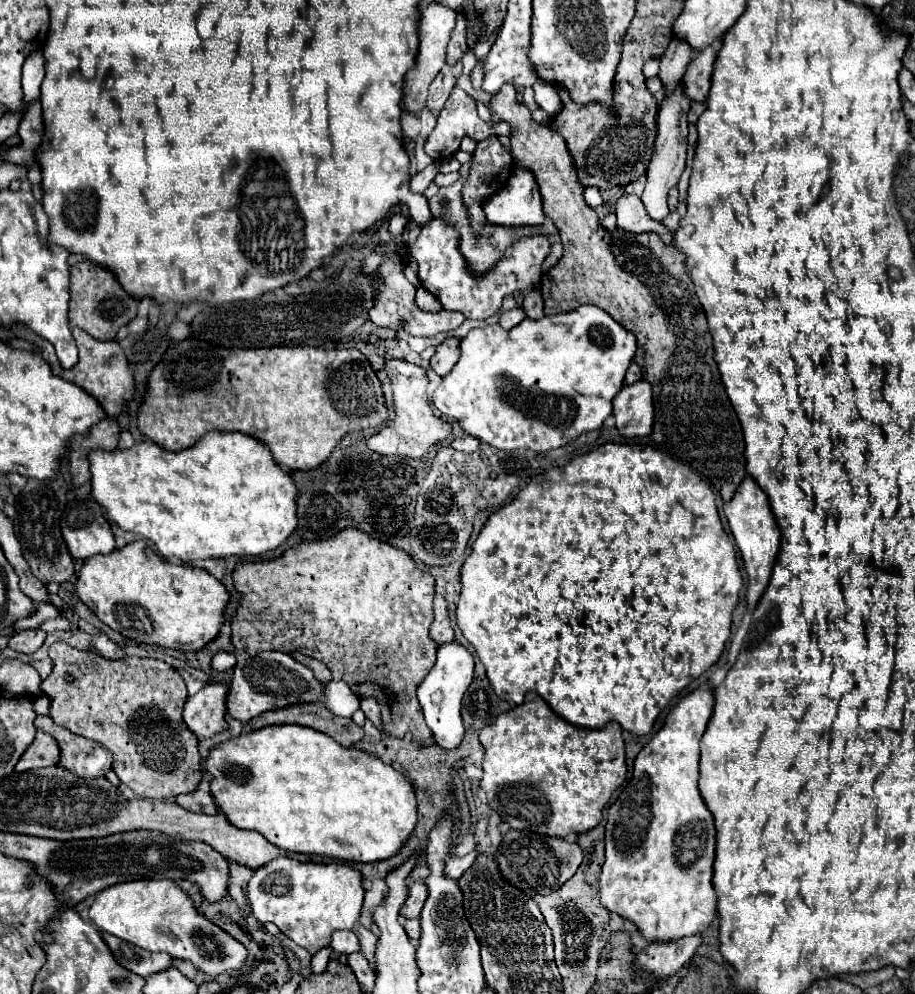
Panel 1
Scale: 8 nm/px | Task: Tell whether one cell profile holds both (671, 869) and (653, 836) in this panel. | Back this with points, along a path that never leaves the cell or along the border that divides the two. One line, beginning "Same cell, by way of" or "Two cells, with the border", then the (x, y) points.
Same cell, by way of (660, 836)

